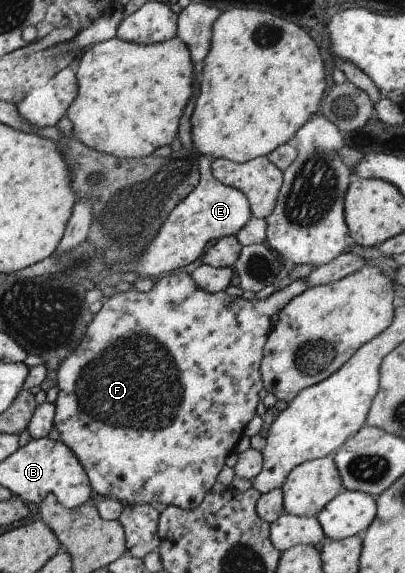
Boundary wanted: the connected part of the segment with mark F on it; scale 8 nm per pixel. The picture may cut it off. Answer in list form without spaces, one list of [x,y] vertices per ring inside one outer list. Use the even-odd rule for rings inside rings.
[[[186,272],[171,273],[153,282],[148,291],[130,290],[117,292],[102,303],[85,330],[85,337],[78,343],[74,352],[66,355],[56,373],[56,385],[59,393],[54,405],[54,429],[61,434],[63,442],[75,455],[88,477],[89,487],[95,498],[111,498],[126,501],[127,505],[166,503],[184,510],[197,507],[211,485],[217,479],[217,473],[223,469],[225,458],[233,452],[243,429],[255,415],[255,407],[259,403],[259,391],[262,388],[259,364],[262,358],[263,345],[267,341],[271,325],[271,315],[287,305],[289,300],[297,297],[303,290],[310,288],[305,280],[291,281],[282,289],[277,288],[263,300],[252,298],[245,300],[241,296],[230,296],[225,290],[209,293],[198,288],[194,279]]]

